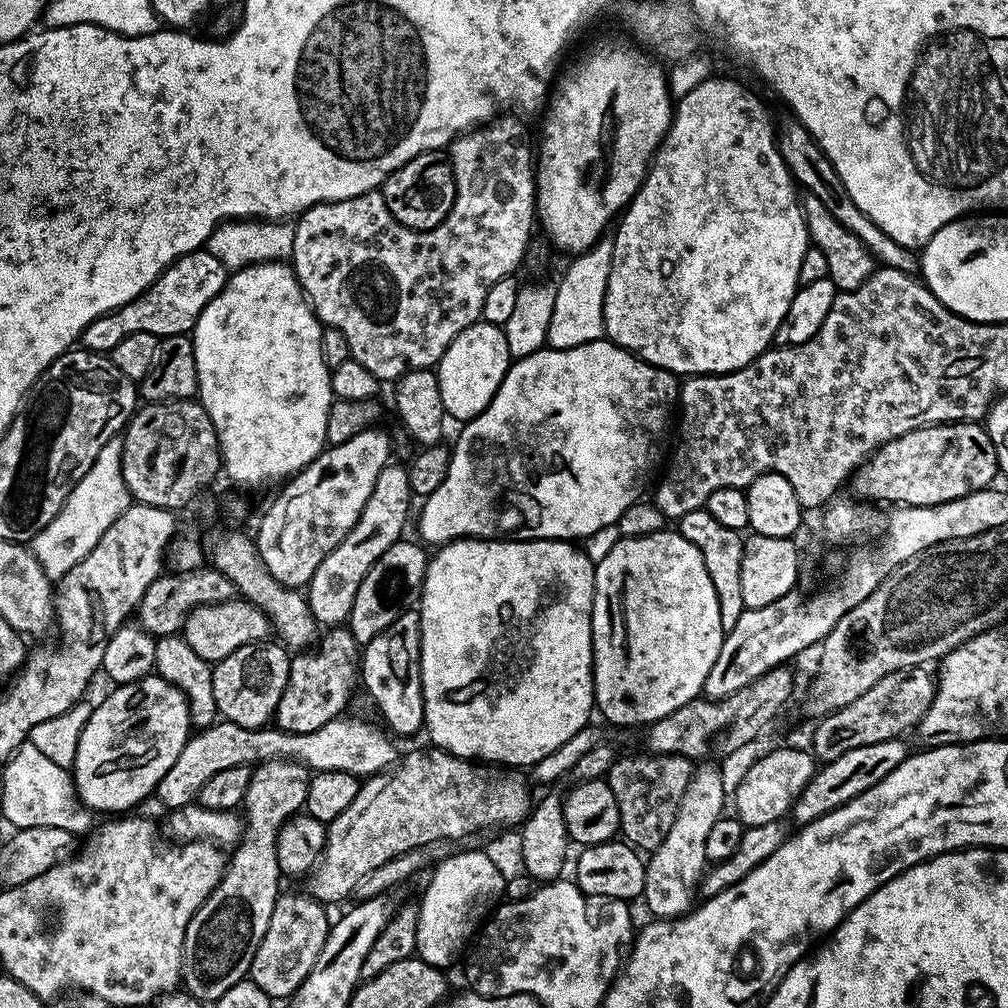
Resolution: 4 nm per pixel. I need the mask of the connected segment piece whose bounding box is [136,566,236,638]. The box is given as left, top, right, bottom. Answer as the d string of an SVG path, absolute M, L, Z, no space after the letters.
M211 566L173 573L162 574L152 582L137 605L136 616L140 627L157 638L179 633L188 614L198 605L221 604L222 601L233 599L236 594L233 583Z

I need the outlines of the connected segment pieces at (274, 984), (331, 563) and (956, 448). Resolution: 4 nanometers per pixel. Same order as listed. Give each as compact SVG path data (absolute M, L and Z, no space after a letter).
M303 891L287 892L277 896L270 926L251 960L250 979L273 998L288 998L298 990L314 967L330 927L327 907L321 901Z
M389 462L382 470L382 474L378 474L378 482L374 484L374 490L362 510L358 522L350 530L350 534L329 556L322 558L318 570L314 570L312 581L306 585L308 605L314 614L317 625L340 626L347 621L358 594L358 586L362 586L362 578L366 578L370 566L374 566L374 562L378 558L382 558L382 554L386 554L389 546L405 535L404 523L408 520L408 507L412 503L414 503L414 497L407 467L403 463L400 465L396 462Z
M957 422L955 424L930 424L926 428L918 430L910 430L906 434L902 434L896 440L883 444L877 452L873 452L859 468L856 469L851 477L850 483L857 497L864 502L877 502L876 500L889 500L892 506L907 506L909 508L921 508L922 506L938 506L942 502L950 502L962 498L971 492L981 492L983 488L989 487L993 483L992 479L997 479L998 465L996 463L996 451L994 450L994 442L990 442L987 427L981 426L976 422Z

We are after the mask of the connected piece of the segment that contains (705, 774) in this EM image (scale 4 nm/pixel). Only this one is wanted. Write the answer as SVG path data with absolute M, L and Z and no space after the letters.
M704 762L695 769L690 786L686 786L686 794L682 798L682 806L678 810L678 818L674 818L674 826L670 826L670 834L650 853L644 870L644 894L642 903L653 913L653 917L671 920L685 916L697 903L698 889L709 863L706 854L706 837L714 822L725 815L724 808L724 776L717 765Z

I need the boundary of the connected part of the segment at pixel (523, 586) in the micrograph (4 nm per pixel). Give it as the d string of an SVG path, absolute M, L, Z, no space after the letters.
M465 538L462 540L452 540L449 544L441 544L431 553L426 578L424 579L424 589L420 595L418 611L420 613L420 677L422 678L422 694L424 695L424 728L433 745L441 748L443 752L449 752L455 756L461 756L464 760L473 762L487 762L497 766L524 766L528 764L534 766L542 762L554 750L558 750L560 741L574 738L578 730L589 727L588 720L594 716L594 693L592 690L592 599L596 589L596 570L594 563L590 560L584 550L581 550L575 543L567 540L518 540L515 538L501 538L498 540L477 540L475 538Z

